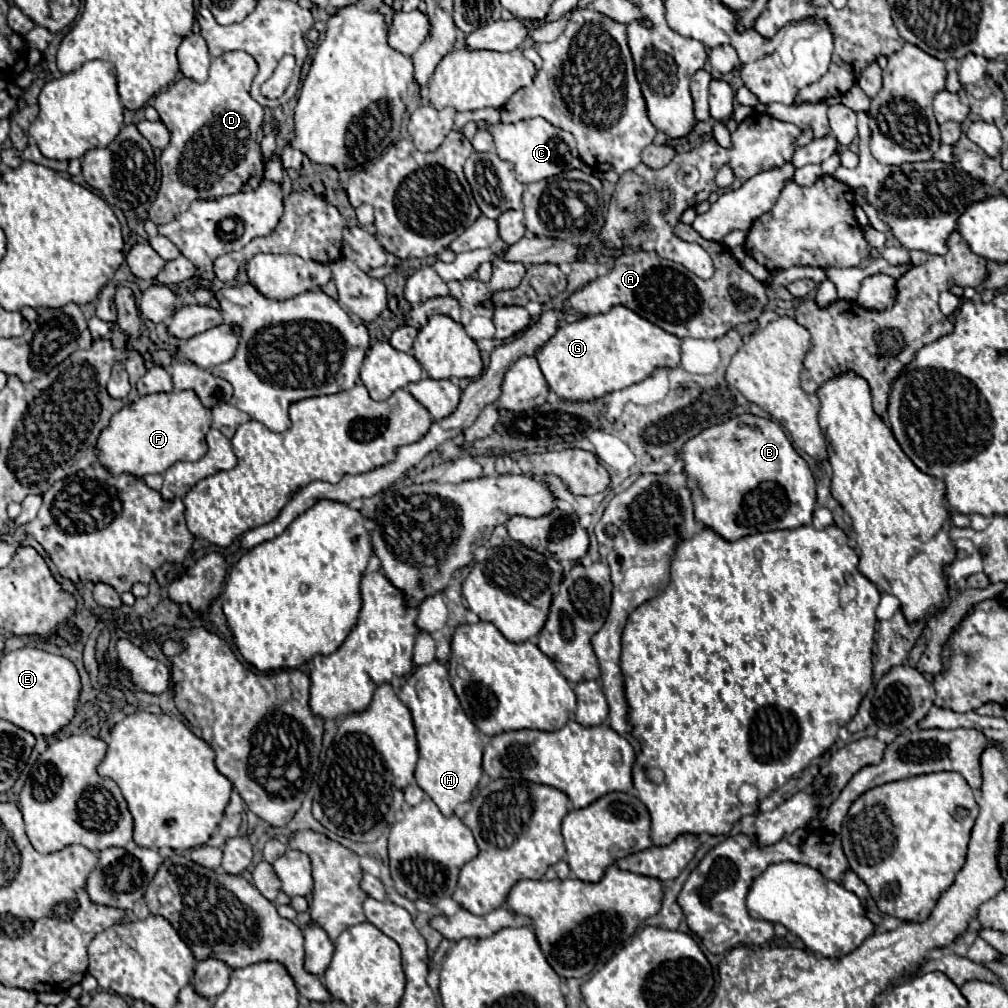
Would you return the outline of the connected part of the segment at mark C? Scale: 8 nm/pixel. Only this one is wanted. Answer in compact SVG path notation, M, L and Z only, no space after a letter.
M544 117L526 119L526 121L512 123L512 125L498 123L498 125L490 127L490 133L494 135L498 157L504 161L510 161L514 165L516 179L524 185L534 183L534 181L542 181L542 179L552 177L552 175L558 175L566 169L580 169L582 167L582 161L578 157L576 141L574 141L572 133L554 127Z

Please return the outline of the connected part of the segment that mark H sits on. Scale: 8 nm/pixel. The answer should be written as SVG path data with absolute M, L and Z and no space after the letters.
M440 661L416 667L408 681L402 685L398 697L410 709L416 727L420 751L416 783L424 789L426 795L432 797L432 801L436 801L444 815L452 815L460 803L472 797L480 775L483 775L482 735L460 707L460 701L448 681L448 667Z

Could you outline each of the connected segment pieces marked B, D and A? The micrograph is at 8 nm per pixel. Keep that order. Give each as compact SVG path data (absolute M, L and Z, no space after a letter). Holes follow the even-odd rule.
M740 415L732 417L726 423L714 425L712 429L704 429L700 435L684 445L682 461L688 481L692 485L696 483L706 497L706 501L696 503L696 519L702 521L706 527L712 527L726 541L736 541L746 535L766 533L774 529L796 529L812 525L812 511L816 505L816 481L806 461L794 451L782 427L770 419Z
M228 51L220 57L212 59L210 75L204 83L196 83L194 79L180 77L164 91L154 97L154 109L158 111L162 123L168 127L172 139L170 145L162 151L160 165L162 165L162 185L158 191L156 201L152 203L148 215L156 225L168 223L174 215L188 209L194 199L214 199L222 195L232 195L240 191L256 189L262 181L264 161L260 157L260 145L256 143L258 127L264 119L264 109L250 97L252 79L258 73L258 65L252 55L244 51Z
M684 223L676 225L676 235L686 241L702 243L702 247L708 251L716 267L712 279L704 281L686 267L682 267L680 263L662 259L654 251L632 251L614 259L614 265L608 269L606 275L588 281L584 287L574 291L564 301L562 311L580 311L584 315L588 313L596 315L606 313L614 305L624 305L680 339L684 337L720 339L738 323L748 323L762 313L762 309L768 303L766 284L755 279L746 269L742 269L740 263L730 255L730 251L722 243L700 237L700 233L696 233L690 225ZM732 289L750 295L758 303L746 311L738 309L738 305L732 299Z

